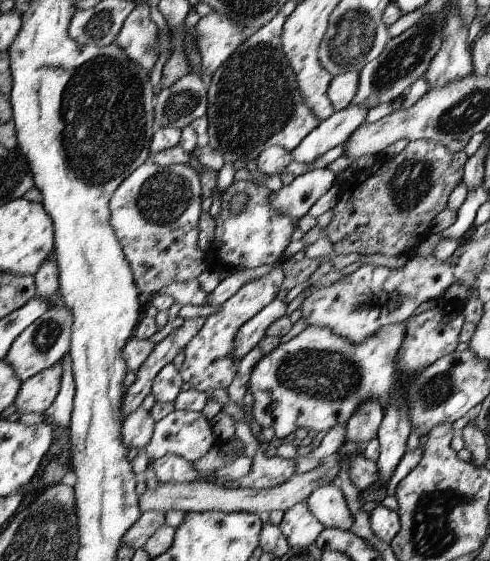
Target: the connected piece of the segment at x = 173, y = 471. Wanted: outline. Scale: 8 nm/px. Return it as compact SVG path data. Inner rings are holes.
M176 455L160 457L152 463L152 467L154 467L154 475L156 475L160 485L194 483L194 481L198 481L198 475L204 475L204 473L196 473L192 469L190 461L186 461L184 457L176 457Z

